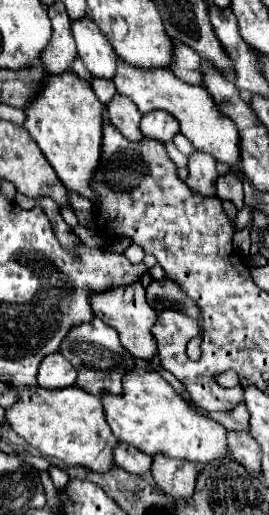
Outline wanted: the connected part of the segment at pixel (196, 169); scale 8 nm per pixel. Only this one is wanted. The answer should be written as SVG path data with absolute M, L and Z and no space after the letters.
M196 150L190 158L188 158L188 172L190 176L186 178L186 184L204 194L204 196L216 196L216 180L218 180L218 172L216 172L216 160L210 154L204 154L200 150Z

